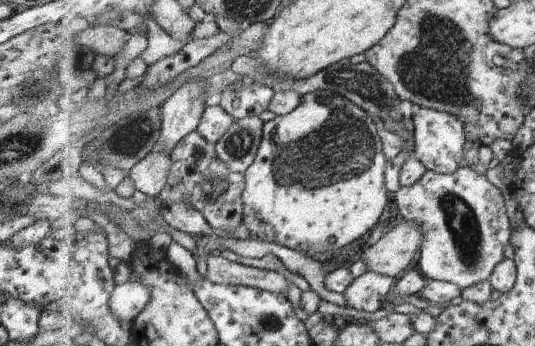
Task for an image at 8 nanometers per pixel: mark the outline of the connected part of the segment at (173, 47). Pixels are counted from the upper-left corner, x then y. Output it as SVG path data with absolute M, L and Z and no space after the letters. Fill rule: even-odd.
M146 17L141 27L142 34L147 41L147 47L138 56L147 66L160 60L162 57L172 56L173 52L178 52L185 44L174 41L167 35L154 21L152 17Z

